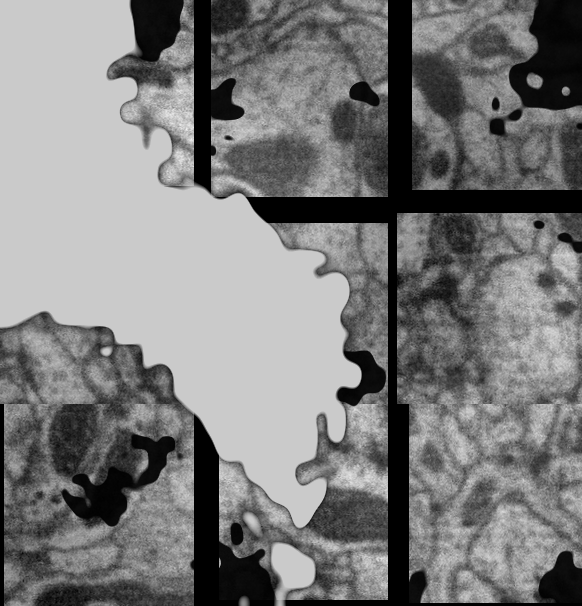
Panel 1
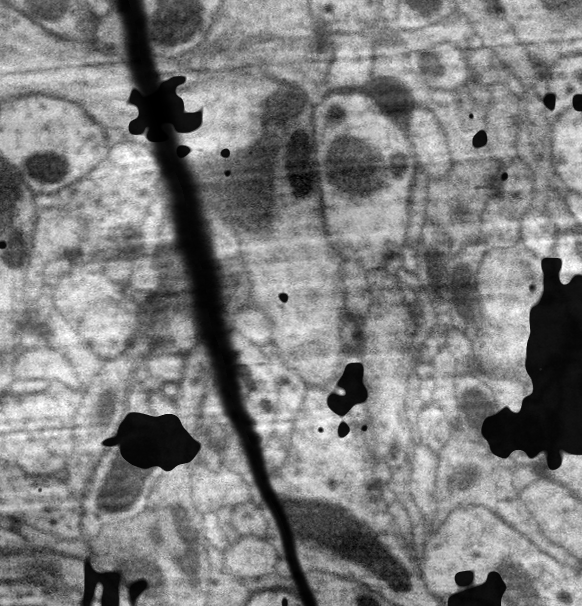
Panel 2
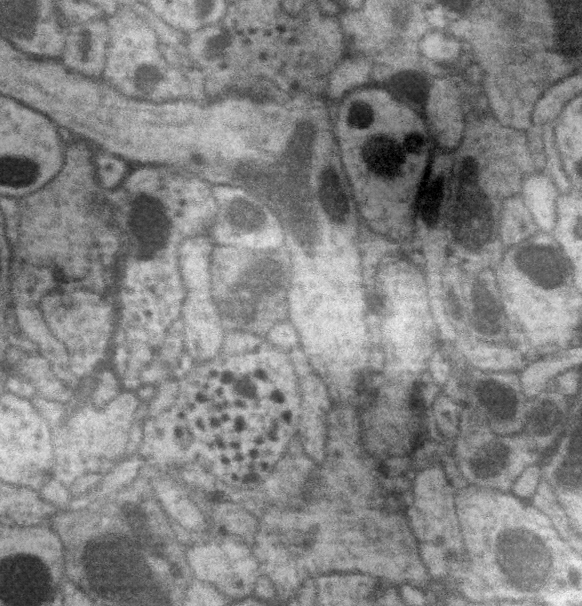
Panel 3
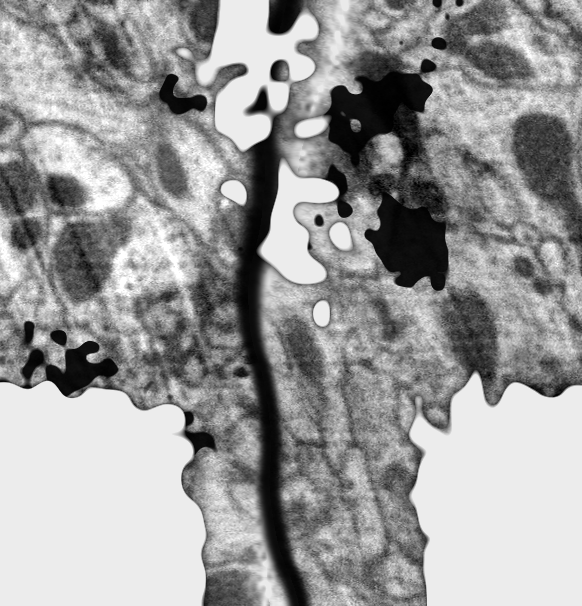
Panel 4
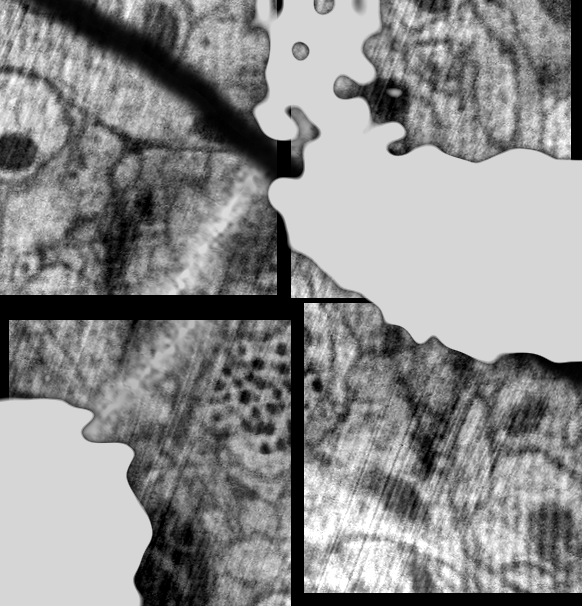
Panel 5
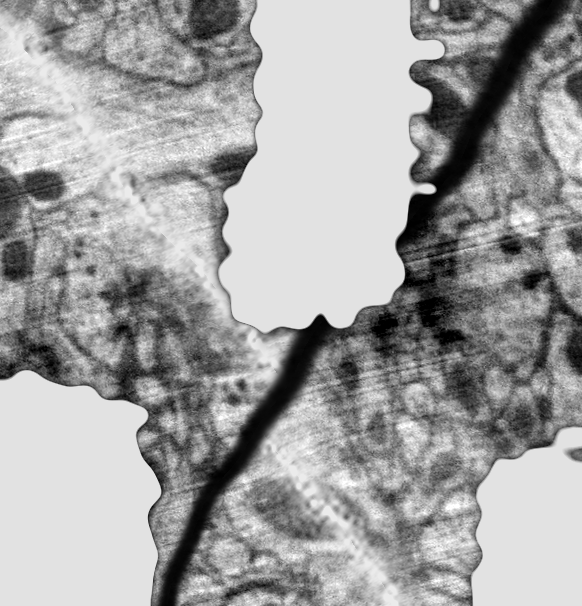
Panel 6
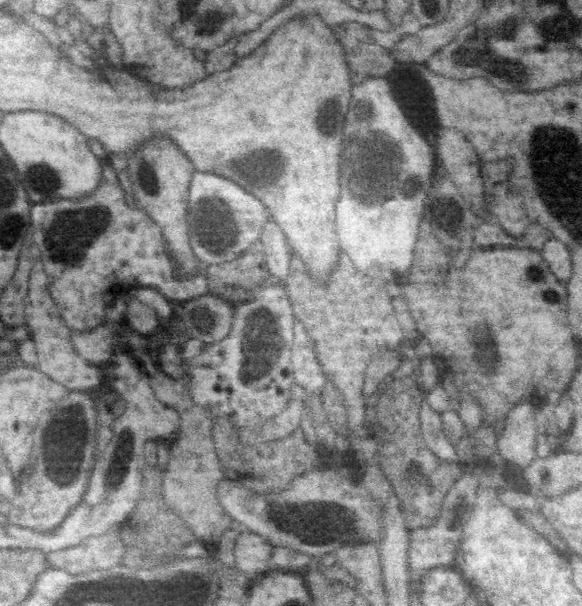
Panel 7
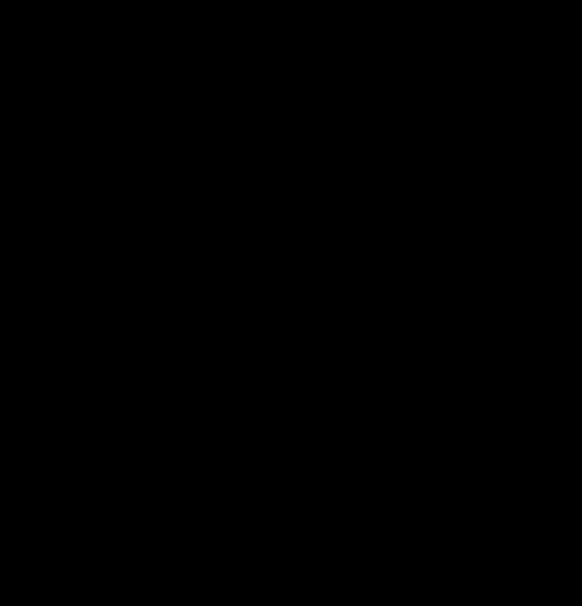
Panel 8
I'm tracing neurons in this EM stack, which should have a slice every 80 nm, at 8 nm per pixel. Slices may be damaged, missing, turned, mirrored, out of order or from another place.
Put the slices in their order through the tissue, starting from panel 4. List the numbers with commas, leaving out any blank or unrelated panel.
4, 7, 1, 6, 2, 5, 3

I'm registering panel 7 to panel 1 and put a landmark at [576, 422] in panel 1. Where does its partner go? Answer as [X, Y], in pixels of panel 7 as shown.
[556, 426]

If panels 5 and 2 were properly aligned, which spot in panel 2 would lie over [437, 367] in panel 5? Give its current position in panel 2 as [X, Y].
[386, 417]

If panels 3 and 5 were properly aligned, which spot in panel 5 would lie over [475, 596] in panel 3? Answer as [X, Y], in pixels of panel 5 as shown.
[501, 564]

